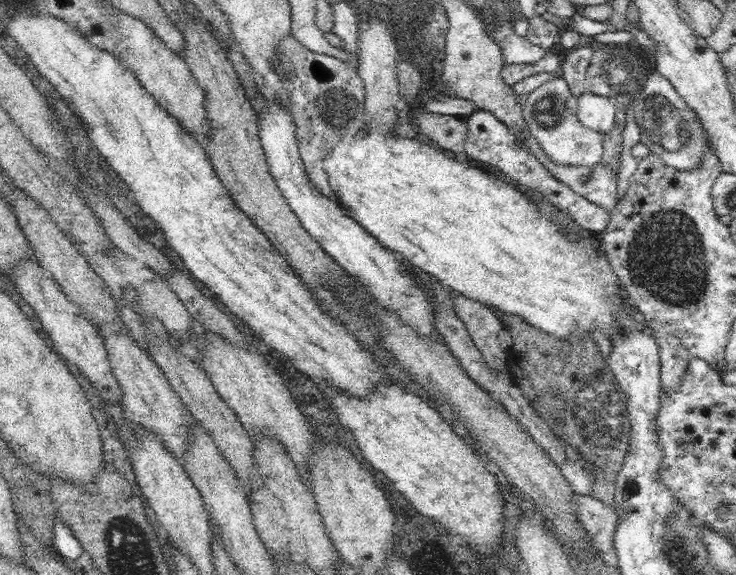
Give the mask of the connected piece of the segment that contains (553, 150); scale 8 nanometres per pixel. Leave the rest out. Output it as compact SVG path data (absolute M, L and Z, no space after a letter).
M563 76L542 83L522 102L524 119L528 129L550 159L562 165L592 166L599 163L603 155L603 133L584 126L577 117L577 98Z

